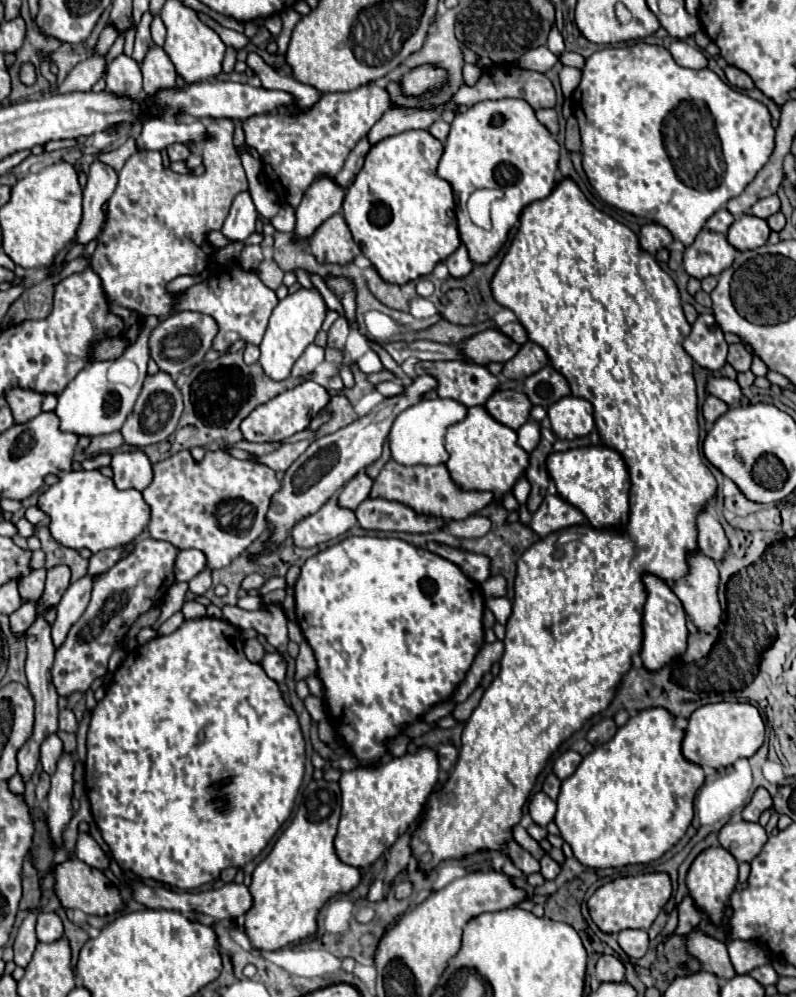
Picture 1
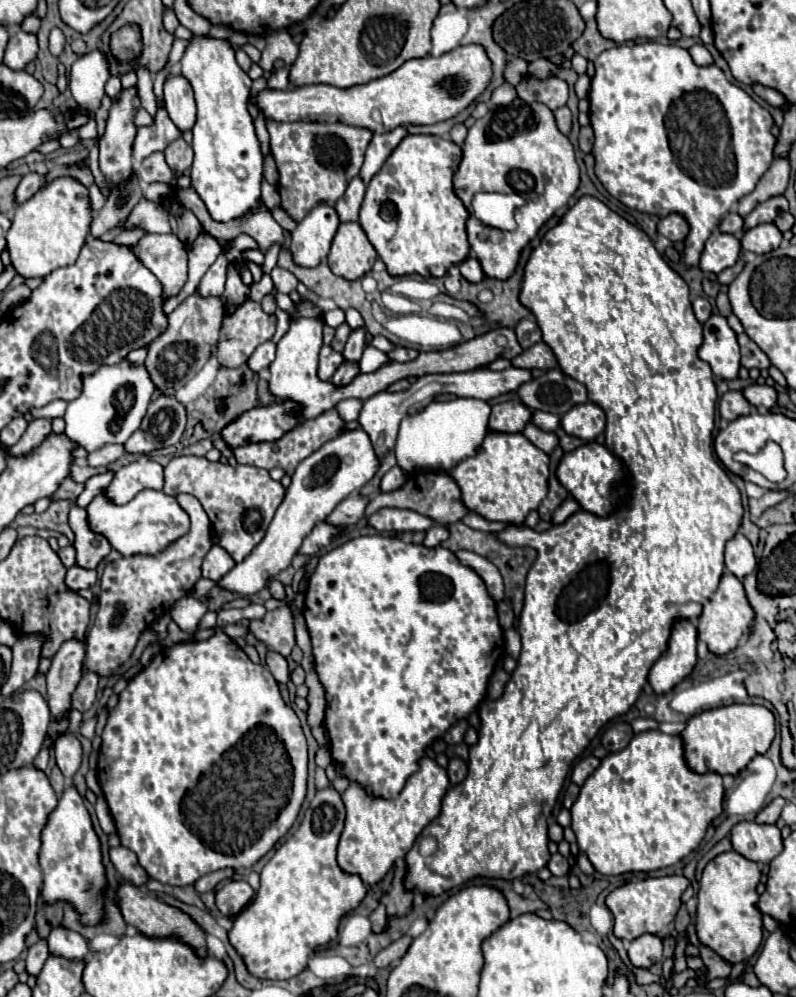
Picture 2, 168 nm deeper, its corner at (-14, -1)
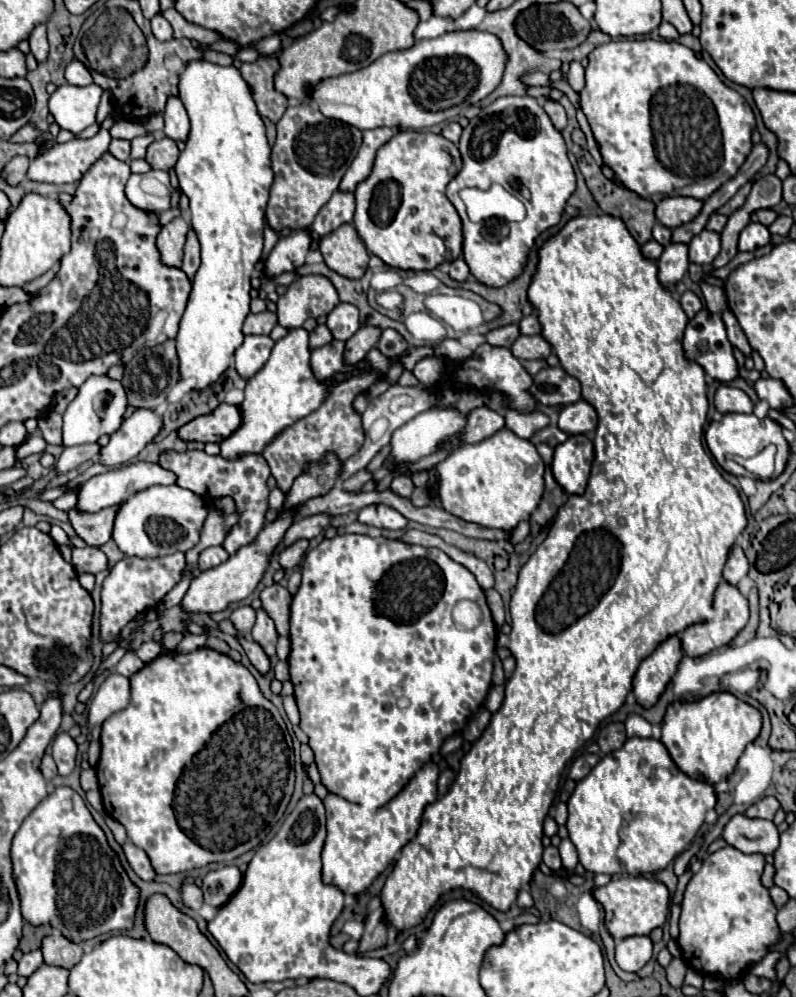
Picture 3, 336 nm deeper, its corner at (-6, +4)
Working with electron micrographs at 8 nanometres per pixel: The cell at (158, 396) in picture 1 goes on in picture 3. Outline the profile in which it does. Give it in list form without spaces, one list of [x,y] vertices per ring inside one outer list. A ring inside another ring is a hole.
[[[151,408],[135,410],[129,418],[123,420],[119,432],[111,434],[107,446],[103,446],[101,462],[105,466],[121,466],[135,458],[153,438],[161,432],[163,418],[157,416]]]

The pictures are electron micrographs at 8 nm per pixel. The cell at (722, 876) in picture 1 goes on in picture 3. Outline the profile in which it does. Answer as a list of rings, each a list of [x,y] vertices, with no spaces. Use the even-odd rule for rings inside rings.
[[[725,846],[709,854],[701,870],[691,878],[681,904],[681,918],[679,918],[681,934],[677,938],[679,948],[683,952],[683,960],[691,968],[721,980],[737,980],[743,976],[747,966],[761,960],[767,954],[769,946],[779,940],[779,928],[775,922],[777,908],[769,898],[769,890],[763,888],[761,884],[763,868],[765,868],[763,854],[743,854],[733,846]]]

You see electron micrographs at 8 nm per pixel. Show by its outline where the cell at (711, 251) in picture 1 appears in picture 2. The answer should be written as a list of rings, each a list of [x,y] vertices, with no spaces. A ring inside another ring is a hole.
[[[713,231],[705,243],[701,255],[701,271],[703,273],[721,273],[723,269],[737,263],[741,253],[741,243],[735,235],[727,235],[721,231]]]

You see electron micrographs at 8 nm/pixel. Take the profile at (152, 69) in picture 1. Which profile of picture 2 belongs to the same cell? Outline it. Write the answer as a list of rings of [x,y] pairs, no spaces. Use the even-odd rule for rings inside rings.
[[[183,75],[167,77],[167,81],[165,81],[165,109],[181,133],[193,129],[197,109],[195,109],[191,85]]]

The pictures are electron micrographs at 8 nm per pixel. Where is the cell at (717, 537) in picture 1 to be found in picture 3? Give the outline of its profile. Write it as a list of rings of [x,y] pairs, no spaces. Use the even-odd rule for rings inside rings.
[[[735,544],[729,552],[729,558],[727,558],[727,564],[723,568],[723,578],[729,582],[729,584],[737,584],[743,576],[747,576],[747,570],[749,570],[749,562],[745,558],[745,552],[741,550],[739,544]]]

